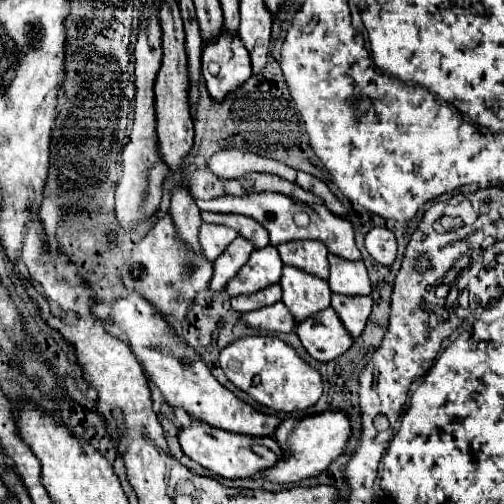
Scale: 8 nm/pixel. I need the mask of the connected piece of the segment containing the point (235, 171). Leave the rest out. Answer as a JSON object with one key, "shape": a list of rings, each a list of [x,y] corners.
{"shape":[[[229,149],[229,151],[219,151],[217,155],[211,157],[209,161],[209,169],[219,177],[219,179],[239,179],[251,171],[257,173],[269,173],[269,175],[279,175],[287,181],[295,181],[295,169],[287,167],[285,163],[279,161],[271,161],[271,159],[263,159],[255,153],[247,153],[247,151],[237,151],[237,149]]]}

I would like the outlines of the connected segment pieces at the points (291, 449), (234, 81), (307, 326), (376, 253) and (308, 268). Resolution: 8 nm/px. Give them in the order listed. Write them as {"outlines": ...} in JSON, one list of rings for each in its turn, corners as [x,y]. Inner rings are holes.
{"outlines":[[[[323,411],[301,419],[289,417],[281,423],[281,427],[277,427],[273,437],[277,439],[277,443],[281,443],[285,457],[263,475],[273,483],[299,483],[301,479],[315,477],[325,471],[343,453],[351,437],[351,417],[343,411]]],[[[225,31],[221,33],[221,37],[215,43],[209,43],[203,47],[203,77],[205,77],[205,85],[207,91],[211,95],[213,101],[221,103],[225,99],[225,95],[229,95],[229,91],[237,91],[237,87],[241,87],[241,83],[245,83],[251,77],[251,59],[247,49],[243,47],[243,43],[239,41],[237,35],[227,35]],[[209,63],[217,63],[221,69],[217,75],[209,73]]],[[[331,307],[297,325],[297,335],[307,353],[321,363],[337,359],[353,343],[351,335],[345,333],[343,323]]],[[[373,227],[365,237],[365,247],[369,255],[381,265],[391,265],[397,255],[397,241],[393,231],[387,227]]],[[[291,241],[277,247],[285,265],[301,269],[319,279],[329,279],[327,247],[321,241]]]]}

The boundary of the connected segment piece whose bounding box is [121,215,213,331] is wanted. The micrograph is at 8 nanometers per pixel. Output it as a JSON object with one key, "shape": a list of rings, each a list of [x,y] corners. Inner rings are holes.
{"shape":[[[169,215],[157,221],[157,225],[141,239],[141,243],[133,249],[129,261],[121,269],[123,285],[145,297],[165,317],[165,321],[173,331],[181,329],[189,301],[201,289],[207,289],[211,275],[213,275],[213,265],[203,255],[197,257],[185,245],[179,243]],[[187,265],[195,265],[195,269],[191,271],[187,269]]]}

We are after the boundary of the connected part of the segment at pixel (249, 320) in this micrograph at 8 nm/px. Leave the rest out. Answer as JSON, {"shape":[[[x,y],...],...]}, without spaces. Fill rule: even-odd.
{"shape":[[[275,303],[269,307],[261,307],[249,313],[241,313],[241,321],[259,331],[273,331],[273,333],[289,333],[295,329],[293,315],[285,307],[285,303]]]}

